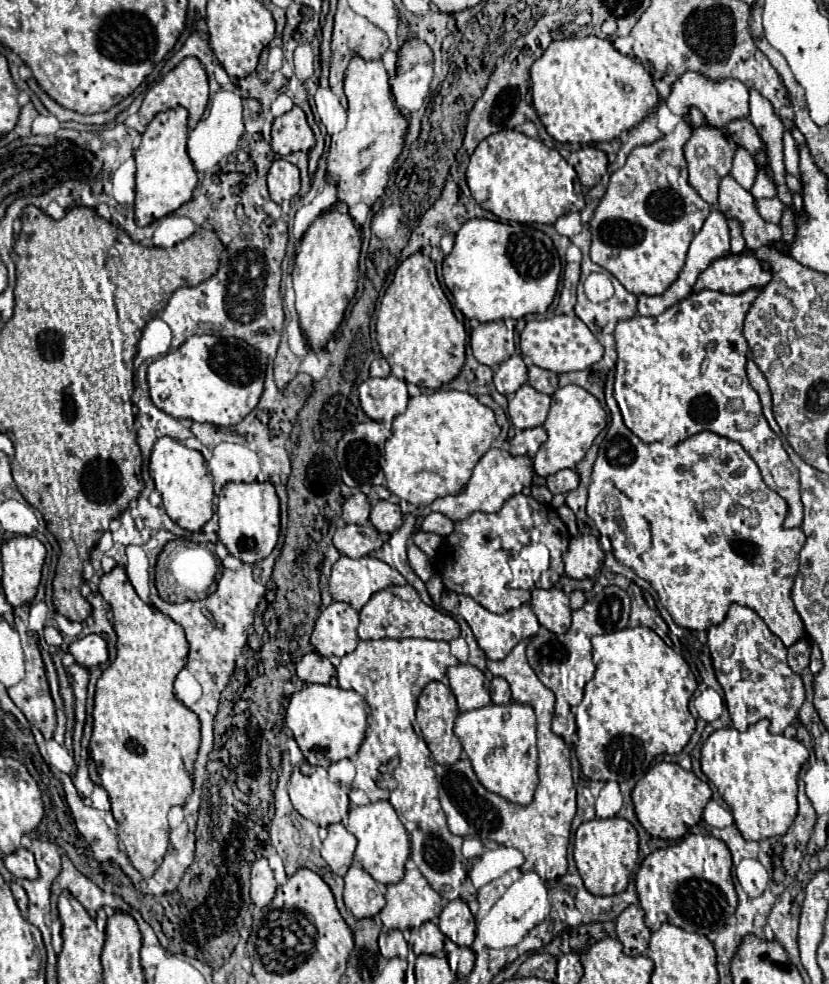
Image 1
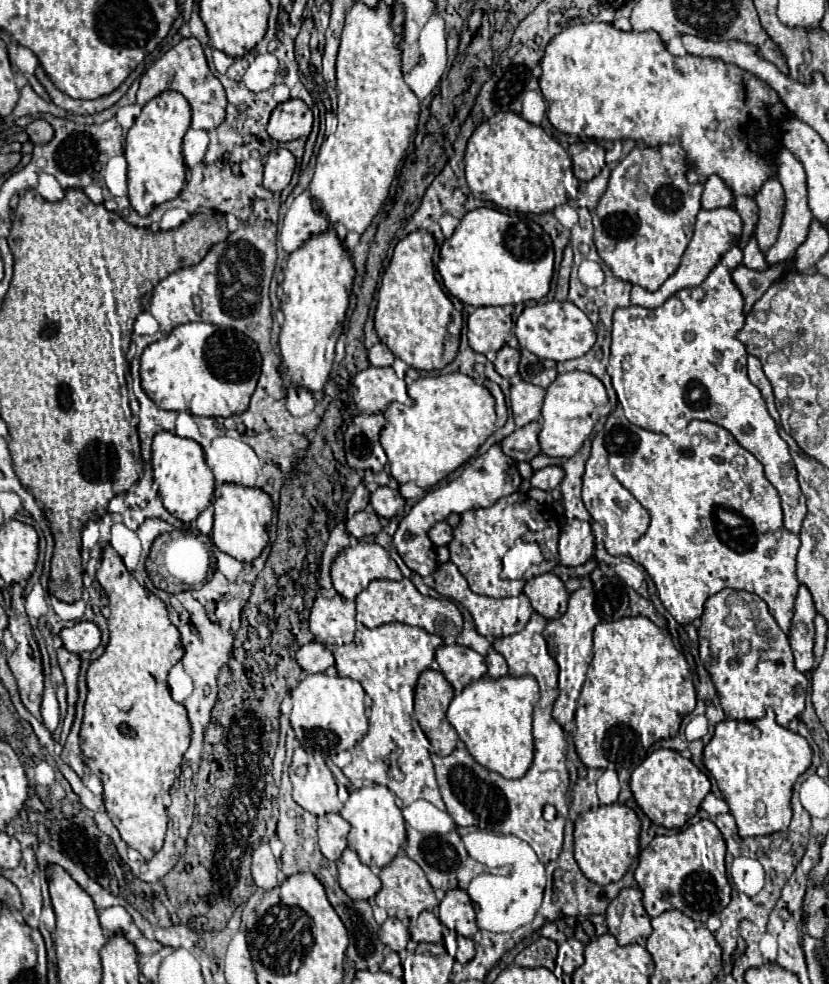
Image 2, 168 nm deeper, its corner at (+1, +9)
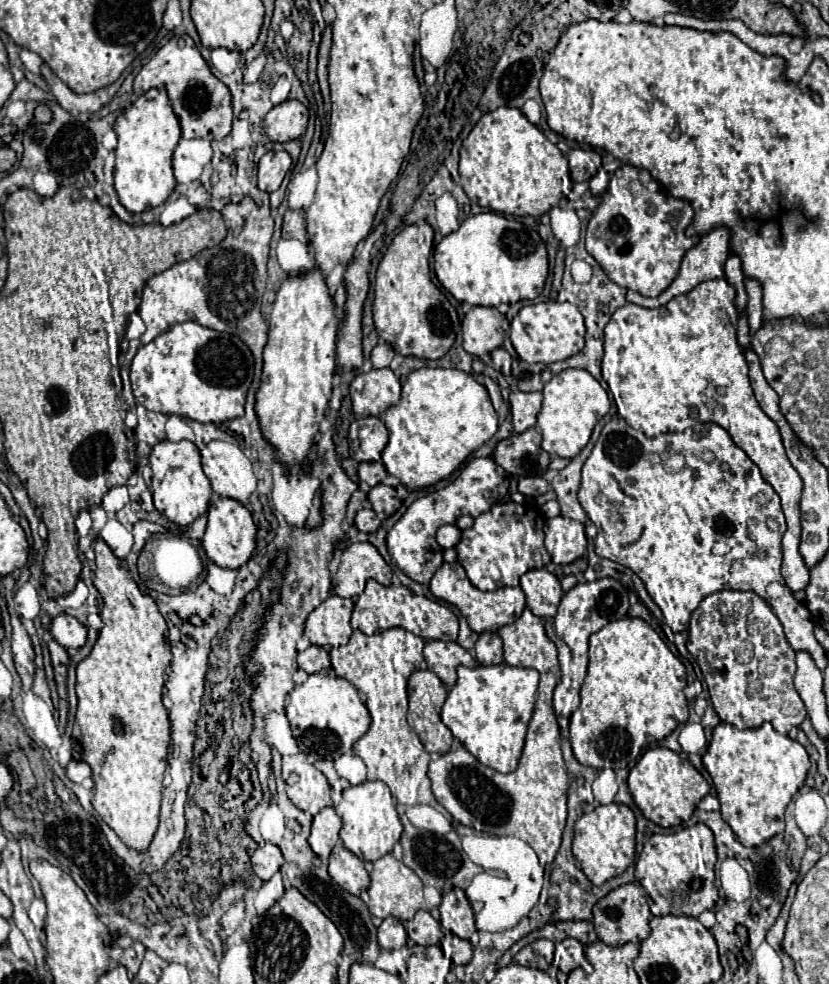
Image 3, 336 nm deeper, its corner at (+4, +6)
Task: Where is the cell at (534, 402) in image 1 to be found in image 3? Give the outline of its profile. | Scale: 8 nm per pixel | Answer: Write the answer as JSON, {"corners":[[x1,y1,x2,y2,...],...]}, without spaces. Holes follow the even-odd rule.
{"corners":[[511,391,509,403,511,403,511,413,513,413,513,429,515,433,523,433,537,423,537,415,541,411,541,393,525,393,525,391]]}

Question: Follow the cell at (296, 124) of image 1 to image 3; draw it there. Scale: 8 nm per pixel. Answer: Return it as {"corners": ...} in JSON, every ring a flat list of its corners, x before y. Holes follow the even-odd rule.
{"corners":[[287,99,265,115,263,129,267,137,277,143,299,139,307,129,307,107,301,101]]}

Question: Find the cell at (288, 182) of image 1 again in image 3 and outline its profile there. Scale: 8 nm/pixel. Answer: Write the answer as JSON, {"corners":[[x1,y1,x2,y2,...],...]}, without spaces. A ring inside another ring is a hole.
{"corners":[[267,151,259,161,259,189,267,193,277,191,289,169,291,157,287,151]]}

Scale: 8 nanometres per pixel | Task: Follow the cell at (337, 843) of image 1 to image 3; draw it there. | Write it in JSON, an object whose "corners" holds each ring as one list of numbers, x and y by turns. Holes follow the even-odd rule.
{"corners":[[333,807,321,809,313,817,313,825,311,825,311,837,309,837,311,849,321,859,329,859,333,847,339,843,339,831,341,831,341,819,333,811]]}

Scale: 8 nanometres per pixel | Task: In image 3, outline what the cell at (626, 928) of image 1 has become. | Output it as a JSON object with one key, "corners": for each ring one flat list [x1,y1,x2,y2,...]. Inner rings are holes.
{"corners":[[629,883,629,885,621,885,619,889,613,889,607,897,599,899,593,909,595,933,599,935,599,939,603,943,607,943,611,947,619,947,625,943,641,945,641,941,645,941,651,933,649,919,651,919,651,911,647,907,645,889,639,883]]}

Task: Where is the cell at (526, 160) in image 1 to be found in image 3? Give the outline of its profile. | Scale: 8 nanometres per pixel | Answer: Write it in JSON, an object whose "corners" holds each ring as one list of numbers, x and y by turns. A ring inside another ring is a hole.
{"corners":[[499,107,479,119,463,141,459,175,473,203,517,217,549,213,573,187,565,155,513,107]]}

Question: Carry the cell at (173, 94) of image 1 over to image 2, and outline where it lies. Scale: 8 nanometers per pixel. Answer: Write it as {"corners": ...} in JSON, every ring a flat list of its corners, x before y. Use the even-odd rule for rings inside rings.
{"corners":[[184,38,174,48,170,48,160,60,156,60,142,76,140,88,138,88,138,104,144,106,148,100,158,96,164,90,176,90,180,92,190,108,192,108,192,128,200,130,216,130,224,118,226,118,226,92,220,80,210,72,206,64,204,50,196,38]]}

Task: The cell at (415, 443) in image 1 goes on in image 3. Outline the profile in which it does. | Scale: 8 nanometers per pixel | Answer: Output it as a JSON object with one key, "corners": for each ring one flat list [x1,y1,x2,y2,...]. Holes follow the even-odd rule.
{"corners":[[423,367,413,371,403,385,399,405,387,409,381,421,389,429,383,465,389,475,395,475,409,489,429,487,449,477,497,431,497,413,487,389,459,369]]}

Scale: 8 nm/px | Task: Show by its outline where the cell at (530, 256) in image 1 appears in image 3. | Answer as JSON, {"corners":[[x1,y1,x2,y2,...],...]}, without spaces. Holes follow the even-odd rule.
{"corners":[[487,211,465,219,455,233,443,237,433,251,433,271,439,283,457,301,499,307,501,303,513,305,539,297,545,287,549,265,545,243,535,229]]}

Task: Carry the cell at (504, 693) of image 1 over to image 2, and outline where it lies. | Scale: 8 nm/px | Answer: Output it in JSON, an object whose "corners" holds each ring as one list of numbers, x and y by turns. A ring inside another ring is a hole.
{"corners":[[488,648,486,654,486,666,488,666,488,676,490,678,502,678,508,674,508,666,502,654,498,654,494,648]]}

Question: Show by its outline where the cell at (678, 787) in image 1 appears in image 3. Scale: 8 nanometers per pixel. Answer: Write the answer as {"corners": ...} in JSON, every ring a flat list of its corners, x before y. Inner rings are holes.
{"corners":[[651,747,629,773,629,791,641,813,659,827,675,827,691,819,697,803,709,793,703,775,679,753,667,747]]}

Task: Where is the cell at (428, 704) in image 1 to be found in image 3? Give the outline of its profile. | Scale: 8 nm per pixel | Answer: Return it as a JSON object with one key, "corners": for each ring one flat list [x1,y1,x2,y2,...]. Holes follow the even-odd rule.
{"corners":[[415,671,409,677,407,693,409,693,409,719,411,719,411,725,413,725,415,733,421,739,425,751,439,753,439,755,447,753,451,743,453,743,451,731,441,721,441,707,447,699,447,687,439,681,439,677,433,671]]}

